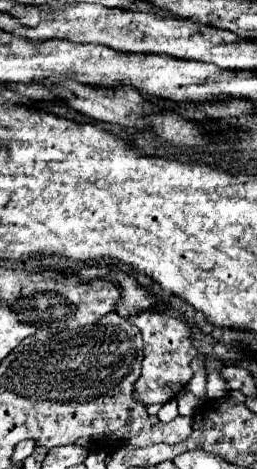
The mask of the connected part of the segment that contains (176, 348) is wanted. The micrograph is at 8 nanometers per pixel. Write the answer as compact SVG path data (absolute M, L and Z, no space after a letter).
M153 311L133 315L129 317L129 321L141 329L141 335L145 341L143 371L141 371L141 377L135 381L135 399L143 405L167 403L173 397L177 397L177 393L185 389L193 377L191 361L197 357L197 349L193 347L191 327L181 319L175 319L163 313L153 313Z

